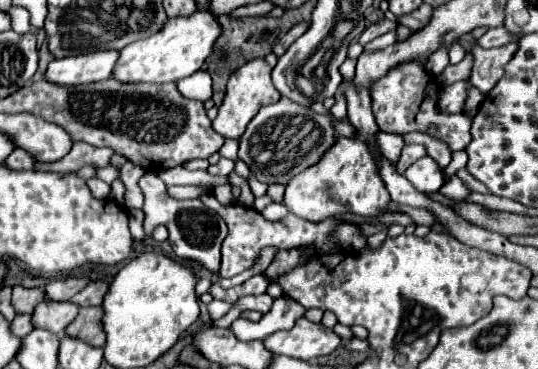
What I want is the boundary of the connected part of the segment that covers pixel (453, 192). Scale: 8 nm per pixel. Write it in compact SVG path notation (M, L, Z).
M453 176L443 188L441 188L441 194L447 196L447 198L453 198L453 200L461 200L461 198L467 198L471 194L471 190L463 184L463 180L459 176Z

